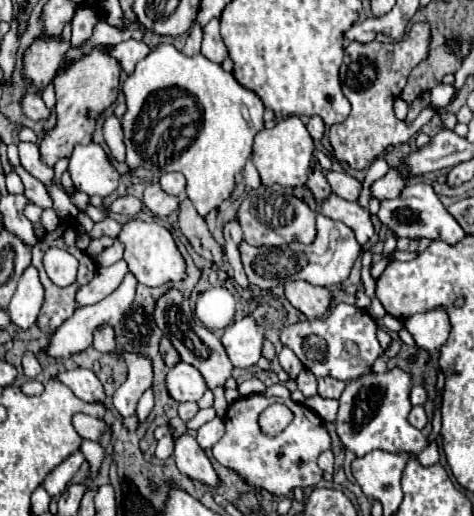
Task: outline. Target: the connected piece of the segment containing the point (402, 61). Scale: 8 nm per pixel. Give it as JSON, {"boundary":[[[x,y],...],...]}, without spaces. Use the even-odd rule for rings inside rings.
{"boundary":[[[417,22],[401,42],[351,42],[345,46],[345,58],[341,66],[341,86],[345,98],[351,102],[351,114],[345,122],[329,128],[329,140],[337,160],[347,162],[351,168],[367,168],[387,146],[407,143],[434,117],[433,107],[422,110],[416,120],[409,124],[399,122],[393,112],[393,102],[399,98],[409,72],[425,60],[429,48],[431,28],[427,22]]]}

